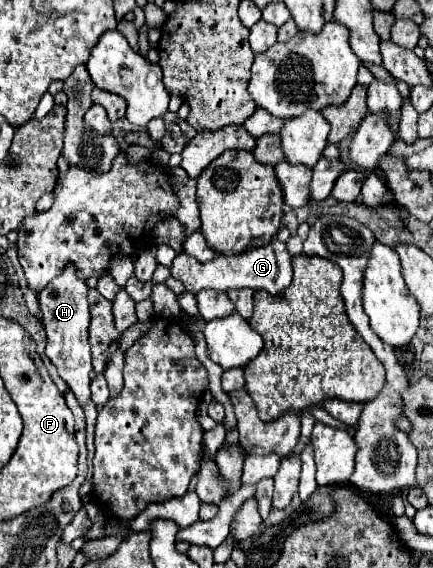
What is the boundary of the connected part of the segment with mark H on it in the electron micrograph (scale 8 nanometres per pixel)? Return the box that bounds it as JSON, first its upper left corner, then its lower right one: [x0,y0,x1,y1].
[40,267,90,407]

